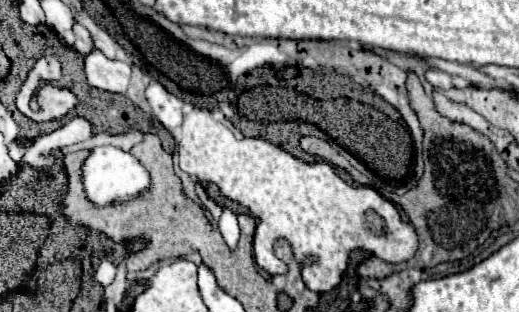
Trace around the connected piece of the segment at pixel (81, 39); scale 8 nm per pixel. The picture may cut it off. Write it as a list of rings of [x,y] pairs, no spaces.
[[[76,22],[74,26],[74,32],[76,32],[76,42],[74,42],[74,48],[80,52],[80,54],[90,54],[94,50],[94,42],[90,38],[90,32]]]

